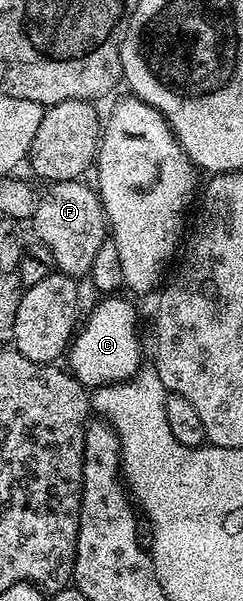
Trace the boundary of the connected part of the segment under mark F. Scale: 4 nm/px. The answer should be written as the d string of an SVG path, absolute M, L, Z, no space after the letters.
M83 180L57 181L47 186L48 194L41 196L36 203L36 211L30 218L30 225L36 237L52 252L51 260L56 260L55 268L68 277L87 278L92 271L94 255L98 255L98 247L106 240L106 218L104 206L100 203L100 194L91 184L83 185Z

